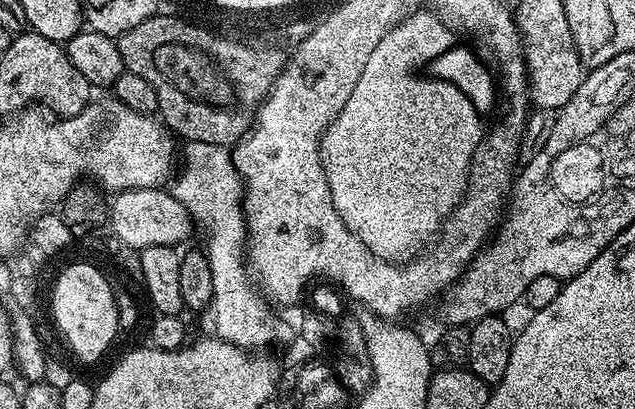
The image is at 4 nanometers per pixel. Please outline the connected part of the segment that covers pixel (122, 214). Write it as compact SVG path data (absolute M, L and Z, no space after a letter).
M164 187L156 188L133 188L129 192L120 192L115 196L111 204L111 229L112 235L118 236L127 246L131 246L138 250L142 248L150 248L151 246L170 246L180 245L180 240L185 240L192 234L195 229L195 221L189 215L188 210L183 206L183 202L179 202L172 191L166 190Z

